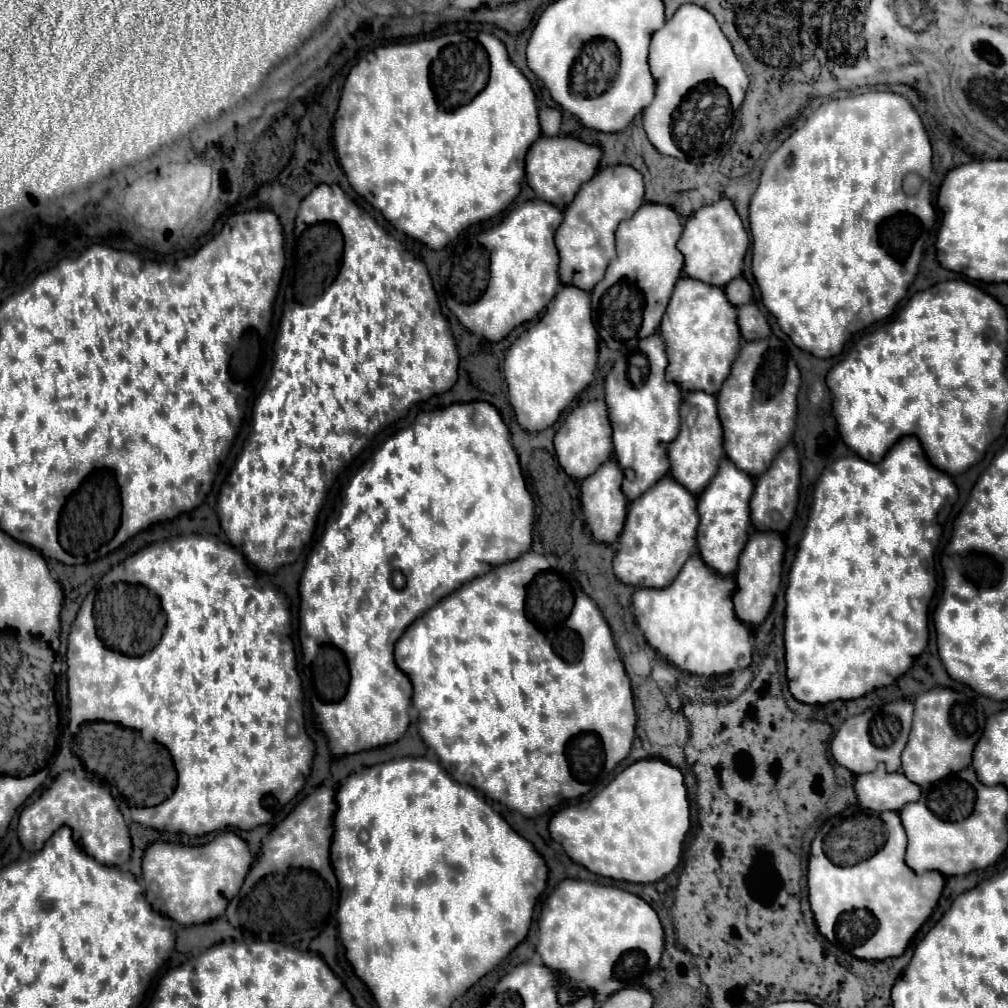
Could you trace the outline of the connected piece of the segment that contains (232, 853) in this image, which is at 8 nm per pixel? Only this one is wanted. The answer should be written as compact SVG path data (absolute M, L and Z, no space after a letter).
M235 832L219 834L215 840L203 844L203 846L181 846L181 844L169 844L169 842L153 842L143 858L143 886L147 888L147 900L151 906L165 916L173 918L179 924L203 924L209 920L219 918L225 914L225 908L233 896L241 890L241 884L251 868L253 854L249 852L249 846L243 838L239 838Z

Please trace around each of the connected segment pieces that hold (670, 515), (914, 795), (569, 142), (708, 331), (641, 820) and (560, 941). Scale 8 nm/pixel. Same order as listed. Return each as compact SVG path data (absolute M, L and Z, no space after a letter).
M671 474L663 476L655 486L629 504L625 528L617 542L613 572L633 586L667 586L683 568L685 560L697 548L697 500Z
M881 768L881 772L857 776L855 790L861 808L869 808L873 812L901 810L905 804L919 800L921 796L921 788L903 772L885 772L885 768Z
M539 136L539 140L527 152L527 184L537 192L541 200L563 208L573 202L581 184L597 172L601 154L603 150L597 144L587 144L573 136Z
M683 274L675 284L659 332L665 338L669 356L667 380L679 384L683 390L705 390L717 394L741 348L737 306L727 300L725 288Z
M643 758L619 772L615 780L611 780L591 800L577 802L559 810L549 822L549 832L551 838L559 840L563 850L587 870L613 880L647 884L661 880L679 864L681 846L689 832L689 826L691 812L683 772L677 766L665 762L663 758Z
M563 880L541 906L537 952L547 968L559 972L567 984L559 990L559 1002L567 1004L593 992L599 998L611 996L625 986L639 986L659 964L663 952L663 926L657 912L641 896L617 886L603 886L585 880Z

